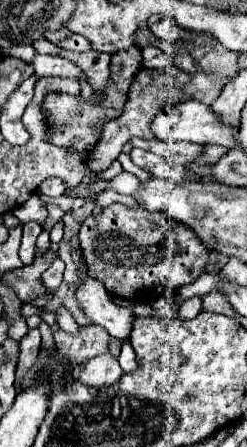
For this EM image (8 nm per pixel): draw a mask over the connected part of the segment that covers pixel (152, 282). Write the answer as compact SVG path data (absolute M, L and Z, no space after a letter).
M119 202L103 208L99 216L87 216L79 228L79 246L87 264L89 274L103 282L107 292L115 298L127 298L131 302L151 302L157 298L157 290L169 292L185 284L195 282L203 272L209 260L209 250L203 248L201 240L195 238L195 232L177 220L171 220L167 212L149 212L145 208L127 208Z

